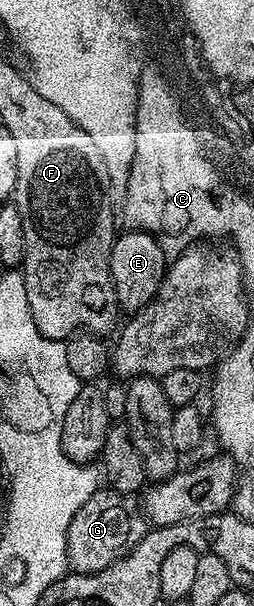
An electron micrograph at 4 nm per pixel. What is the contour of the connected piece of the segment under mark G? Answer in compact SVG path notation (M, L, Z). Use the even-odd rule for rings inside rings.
M111 487L97 489L74 515L68 528L68 564L76 573L97 573L132 552L150 528L141 502Z

